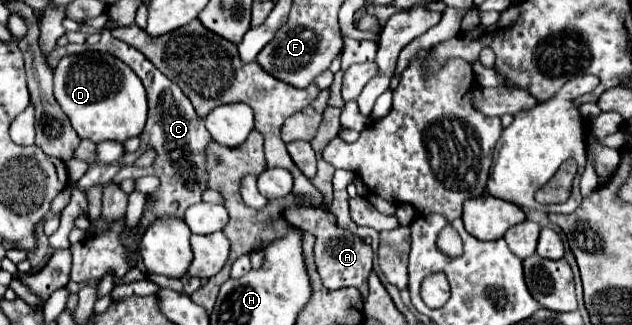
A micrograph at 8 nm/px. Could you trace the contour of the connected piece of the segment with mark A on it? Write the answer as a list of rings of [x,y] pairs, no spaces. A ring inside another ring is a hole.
[[[289,208],[285,212],[285,216],[293,226],[311,232],[317,238],[315,240],[315,266],[317,266],[317,272],[323,280],[323,286],[329,288],[329,290],[353,286],[361,292],[361,300],[365,300],[367,294],[369,294],[369,274],[373,270],[373,250],[371,250],[371,246],[367,246],[359,236],[353,236],[347,230],[341,230],[335,224],[333,214],[329,214],[325,210],[319,210],[319,208]]]

